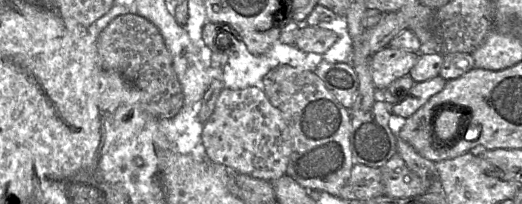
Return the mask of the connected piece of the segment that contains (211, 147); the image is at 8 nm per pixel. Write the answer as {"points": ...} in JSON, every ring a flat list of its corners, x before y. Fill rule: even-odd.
{"points":[[224,88,206,121,202,141,208,160,226,166,231,172,273,182,286,175,292,153,292,139,282,113,274,107,262,88]]}

